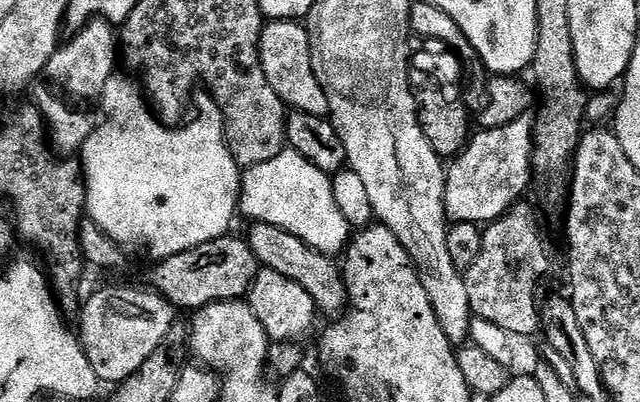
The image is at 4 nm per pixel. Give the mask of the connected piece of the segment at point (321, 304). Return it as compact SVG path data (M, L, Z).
M263 222L253 223L249 227L250 234L248 233L248 241L252 252L256 256L259 267L271 270L272 272L278 272L282 276L288 277L289 280L295 281L296 284L300 284L301 288L311 294L317 309L323 314L334 314L330 316L338 316L345 311L348 303L346 301L346 279L343 271L340 269L333 257L328 254L321 254L316 252L316 248L312 248L308 244L304 244L304 240L300 240L296 236L292 236L292 232L284 232L284 228L276 228L272 224L264 224Z

